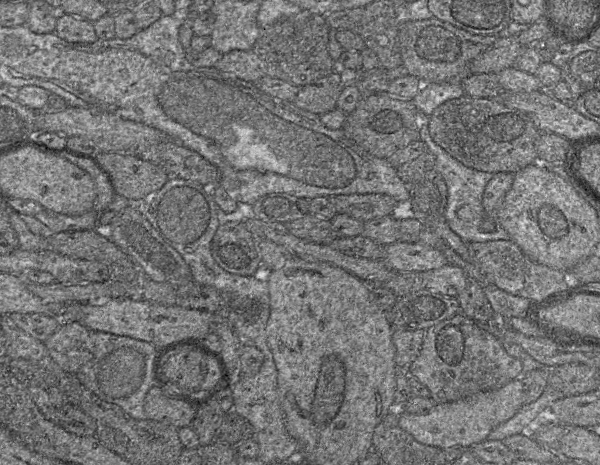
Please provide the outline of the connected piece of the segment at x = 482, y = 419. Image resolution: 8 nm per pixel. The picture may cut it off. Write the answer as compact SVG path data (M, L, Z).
M516 378L498 389L477 392L456 401L436 403L425 415L411 414L398 408L399 426L416 441L425 445L439 449L452 446L470 448L486 440L495 427L513 417L524 404L525 390L522 378Z

